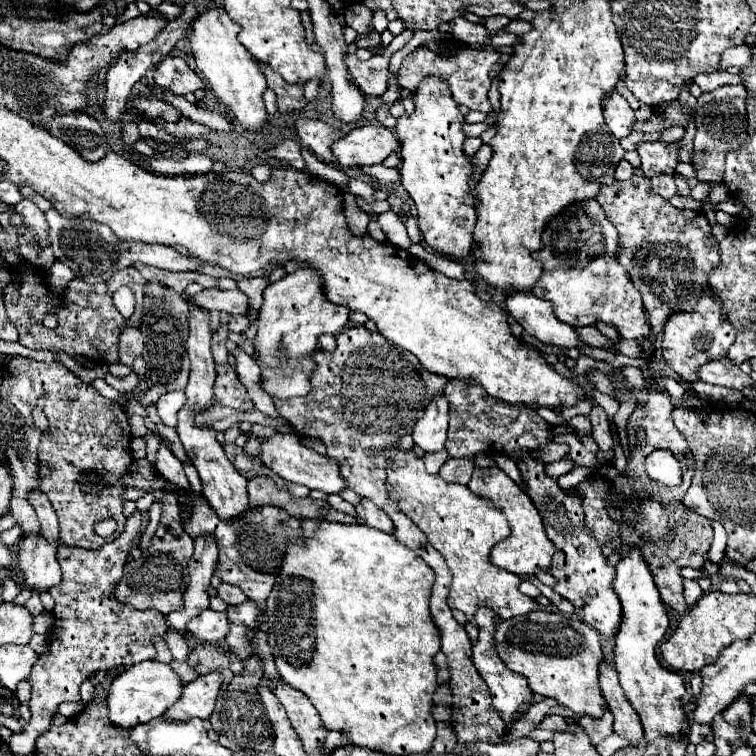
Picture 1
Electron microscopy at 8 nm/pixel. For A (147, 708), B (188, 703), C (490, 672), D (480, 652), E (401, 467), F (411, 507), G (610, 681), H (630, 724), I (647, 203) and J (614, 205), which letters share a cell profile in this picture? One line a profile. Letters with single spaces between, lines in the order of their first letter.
A
B
C D
E F
G H
I J

